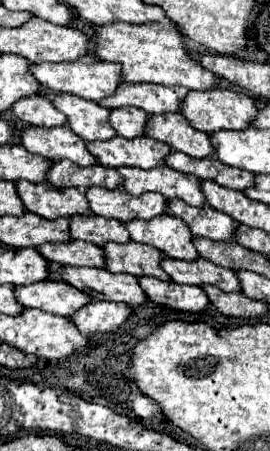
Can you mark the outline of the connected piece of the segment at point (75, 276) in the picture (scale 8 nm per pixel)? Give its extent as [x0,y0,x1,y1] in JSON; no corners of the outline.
[63,268,147,306]

